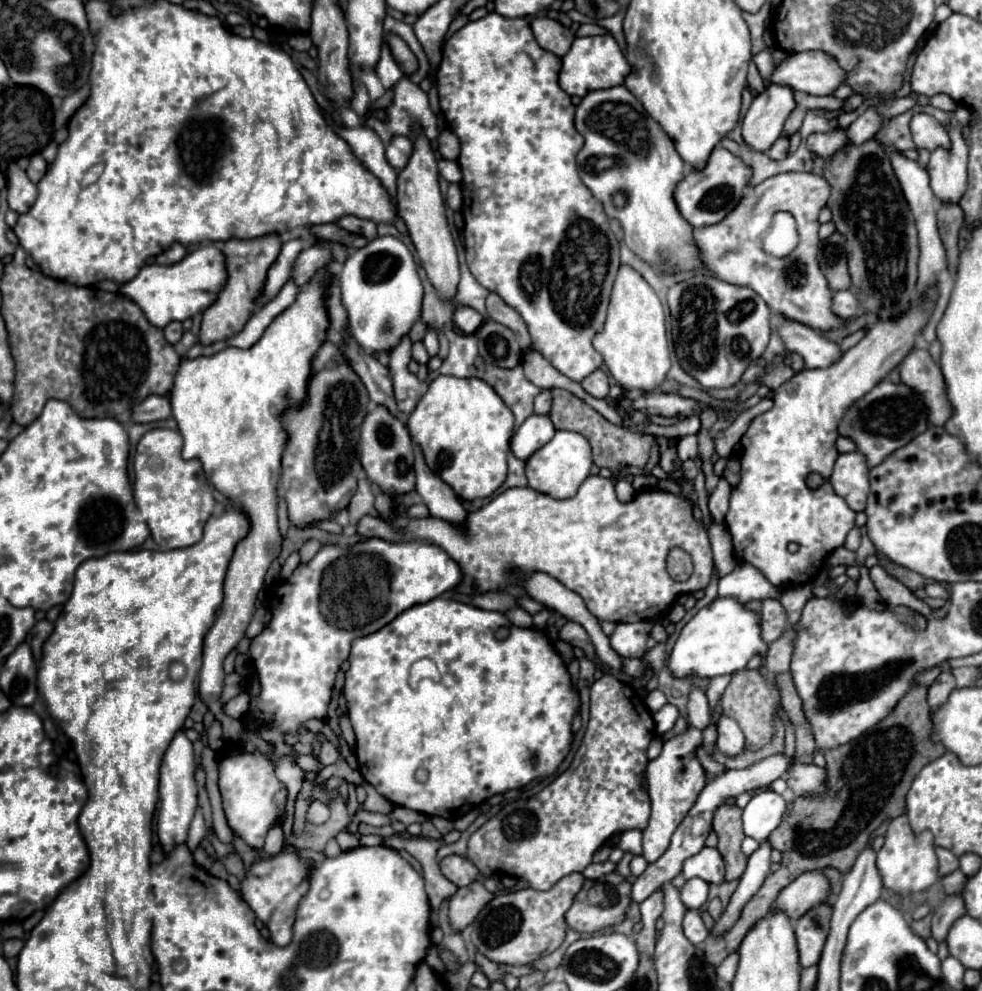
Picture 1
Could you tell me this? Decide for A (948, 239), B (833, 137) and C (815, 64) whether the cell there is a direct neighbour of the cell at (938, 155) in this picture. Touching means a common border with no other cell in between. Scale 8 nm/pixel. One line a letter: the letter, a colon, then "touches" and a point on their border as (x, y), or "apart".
A: touches (949, 203)
B: apart
C: apart

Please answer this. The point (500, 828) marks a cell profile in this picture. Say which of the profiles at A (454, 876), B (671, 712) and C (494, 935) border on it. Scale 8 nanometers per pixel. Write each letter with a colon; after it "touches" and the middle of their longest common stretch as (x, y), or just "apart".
A: touches (474, 866)
B: touches (654, 724)
C: touches (554, 883)

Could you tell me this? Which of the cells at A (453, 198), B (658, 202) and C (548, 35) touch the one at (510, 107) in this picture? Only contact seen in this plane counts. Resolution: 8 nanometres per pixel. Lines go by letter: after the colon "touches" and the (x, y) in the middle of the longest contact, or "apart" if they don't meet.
A: touches (461, 196)
B: touches (577, 167)
C: touches (540, 45)

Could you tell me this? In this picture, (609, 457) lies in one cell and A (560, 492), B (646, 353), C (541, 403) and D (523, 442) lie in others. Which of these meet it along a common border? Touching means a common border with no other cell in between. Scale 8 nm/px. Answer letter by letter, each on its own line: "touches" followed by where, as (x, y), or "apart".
A: touches (584, 438)
B: apart
C: touches (551, 402)
D: touches (551, 421)

